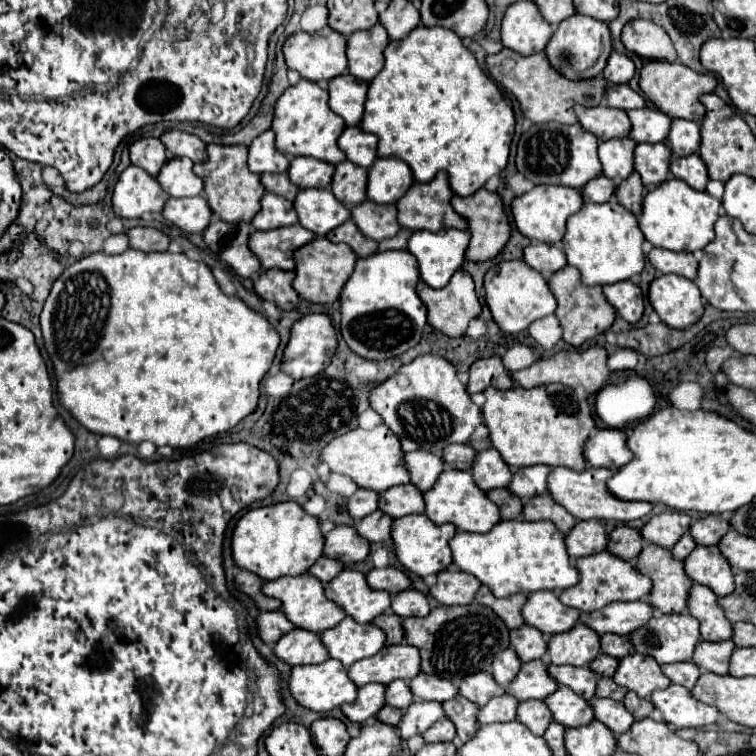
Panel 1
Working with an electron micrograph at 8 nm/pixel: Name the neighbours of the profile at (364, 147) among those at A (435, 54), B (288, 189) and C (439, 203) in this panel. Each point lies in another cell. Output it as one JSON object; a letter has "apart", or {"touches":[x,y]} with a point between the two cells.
{"A":{"touches":[374,135]},"B":"apart","C":"apart"}

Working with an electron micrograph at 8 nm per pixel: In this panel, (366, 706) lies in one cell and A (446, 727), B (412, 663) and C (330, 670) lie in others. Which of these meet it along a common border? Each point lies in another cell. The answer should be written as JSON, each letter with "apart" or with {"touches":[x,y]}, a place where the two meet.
{"A":"apart","B":{"touches":[373,682]},"C":{"touches":[351,701]}}

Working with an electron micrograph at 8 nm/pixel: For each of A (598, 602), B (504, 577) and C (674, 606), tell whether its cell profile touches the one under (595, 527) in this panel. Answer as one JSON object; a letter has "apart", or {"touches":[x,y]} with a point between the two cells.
{"A":{"touches":[590,554]},"B":{"touches":[566,549]},"C":"apart"}

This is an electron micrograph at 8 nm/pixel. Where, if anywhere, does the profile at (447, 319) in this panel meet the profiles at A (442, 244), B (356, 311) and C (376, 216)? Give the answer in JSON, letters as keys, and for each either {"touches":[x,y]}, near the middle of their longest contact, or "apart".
{"A":{"touches":[441,287]},"B":{"touches":[422,301]},"C":"apart"}

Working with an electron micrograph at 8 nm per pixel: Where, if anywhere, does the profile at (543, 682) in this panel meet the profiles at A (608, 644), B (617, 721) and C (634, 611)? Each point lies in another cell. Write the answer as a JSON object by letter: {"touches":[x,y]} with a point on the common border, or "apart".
{"A":"apart","B":"apart","C":"apart"}

